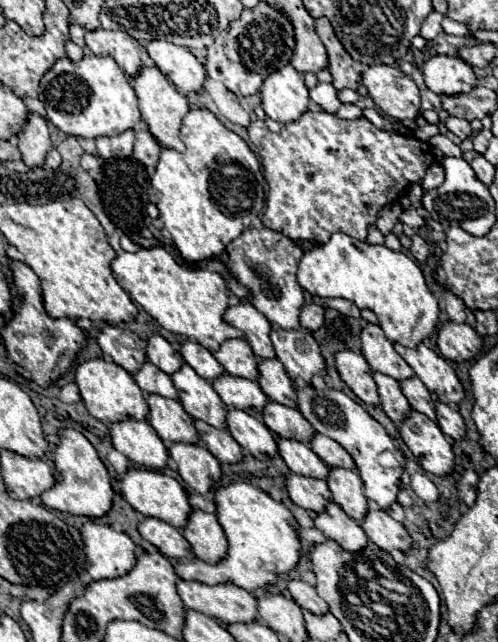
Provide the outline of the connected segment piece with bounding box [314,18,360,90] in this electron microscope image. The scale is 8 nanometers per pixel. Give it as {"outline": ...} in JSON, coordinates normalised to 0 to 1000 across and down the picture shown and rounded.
{"outline":[[[639,28],[631,40],[643,65],[655,72],[655,81],[659,81],[659,109],[667,115],[667,134],[675,140],[715,137],[723,131],[723,115],[707,106],[707,90],[671,56],[671,47],[659,28]]]}

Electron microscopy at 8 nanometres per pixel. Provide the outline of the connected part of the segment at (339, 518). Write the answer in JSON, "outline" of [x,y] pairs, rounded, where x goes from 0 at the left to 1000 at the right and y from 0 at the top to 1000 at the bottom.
{"outline":[[[671,782],[655,785],[651,798],[635,801],[627,810],[643,829],[651,829],[659,838],[675,841],[687,854],[699,854],[699,860],[719,860],[739,844],[727,822],[719,819],[719,813],[707,810],[703,804],[695,804],[695,798]]]}

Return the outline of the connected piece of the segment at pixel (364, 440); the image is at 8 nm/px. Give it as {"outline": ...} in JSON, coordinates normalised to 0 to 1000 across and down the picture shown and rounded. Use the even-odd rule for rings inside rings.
{"outline":[[[606,601],[594,604],[594,617],[598,617],[598,642],[627,660],[627,667],[639,676],[675,685],[707,710],[731,754],[731,773],[759,782],[767,794],[779,794],[779,788],[795,782],[795,769],[803,763],[799,751],[803,738],[811,734],[813,717],[809,707],[795,701],[775,670],[719,626],[711,626],[683,607],[647,611],[627,601]]]}

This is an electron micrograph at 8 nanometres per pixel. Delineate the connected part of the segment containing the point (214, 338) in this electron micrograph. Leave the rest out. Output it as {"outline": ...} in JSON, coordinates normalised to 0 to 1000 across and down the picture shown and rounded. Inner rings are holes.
{"outline":[[[325,383],[277,393],[241,393],[225,405],[225,424],[233,439],[277,470],[321,508],[349,520],[365,520],[422,548],[458,526],[486,526],[486,517],[446,498],[458,480],[454,436],[438,424],[414,417],[378,417],[357,411]]]}

